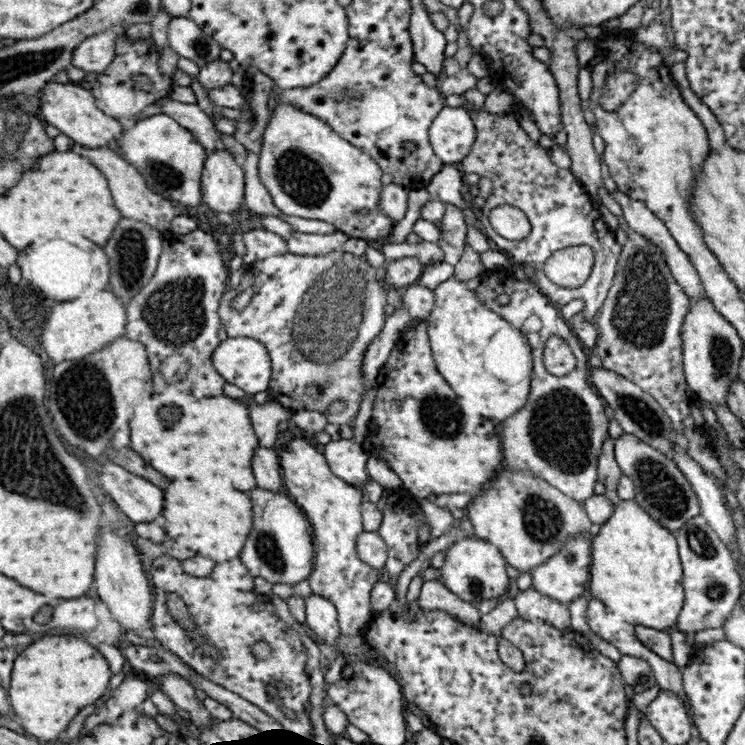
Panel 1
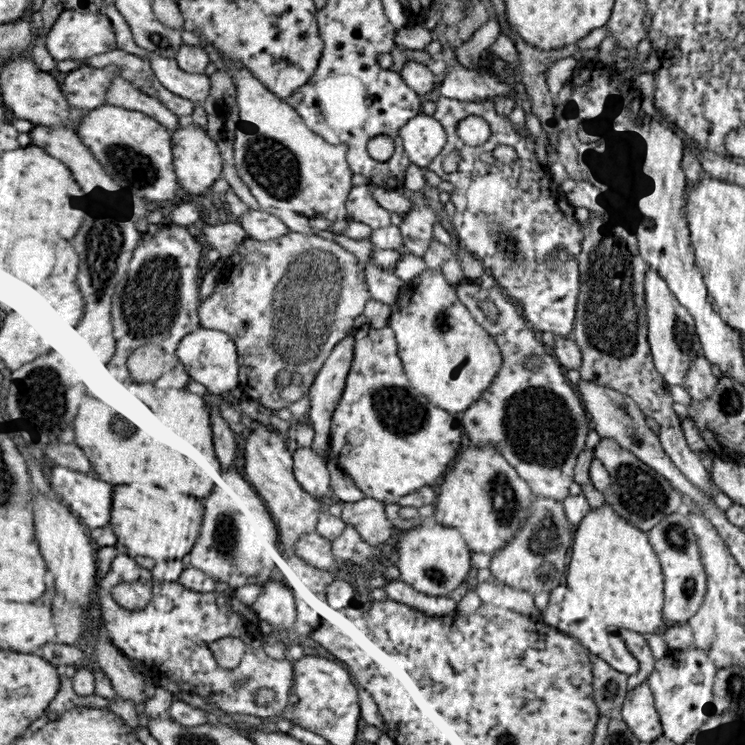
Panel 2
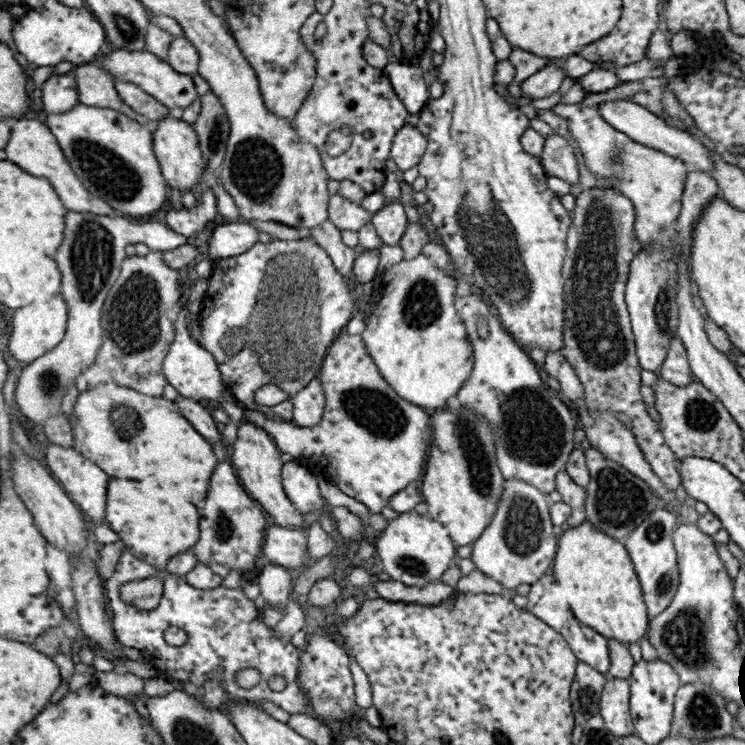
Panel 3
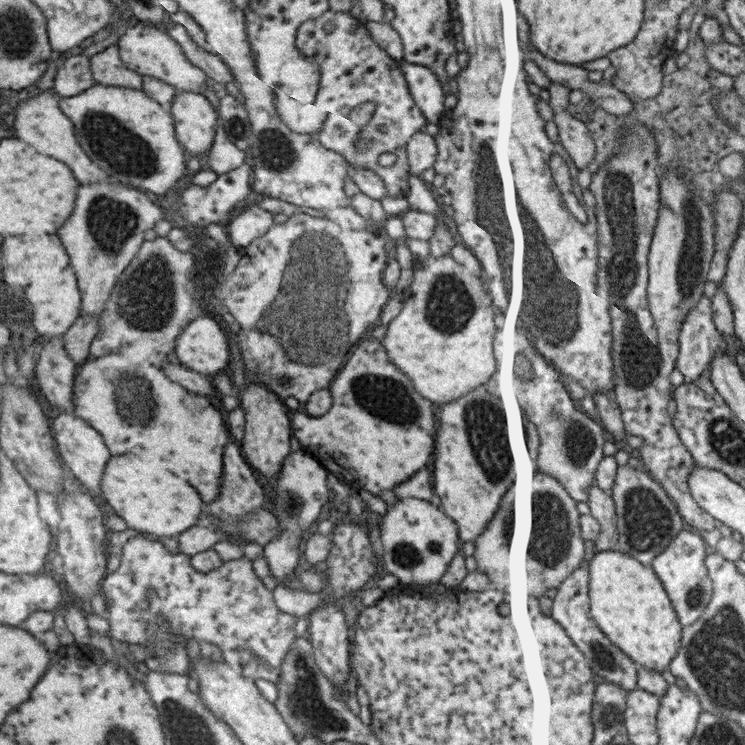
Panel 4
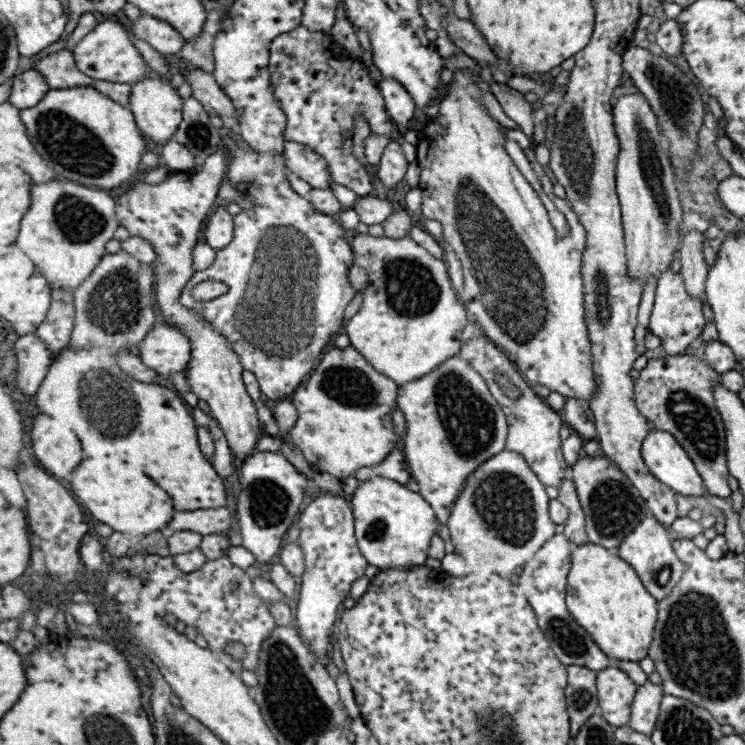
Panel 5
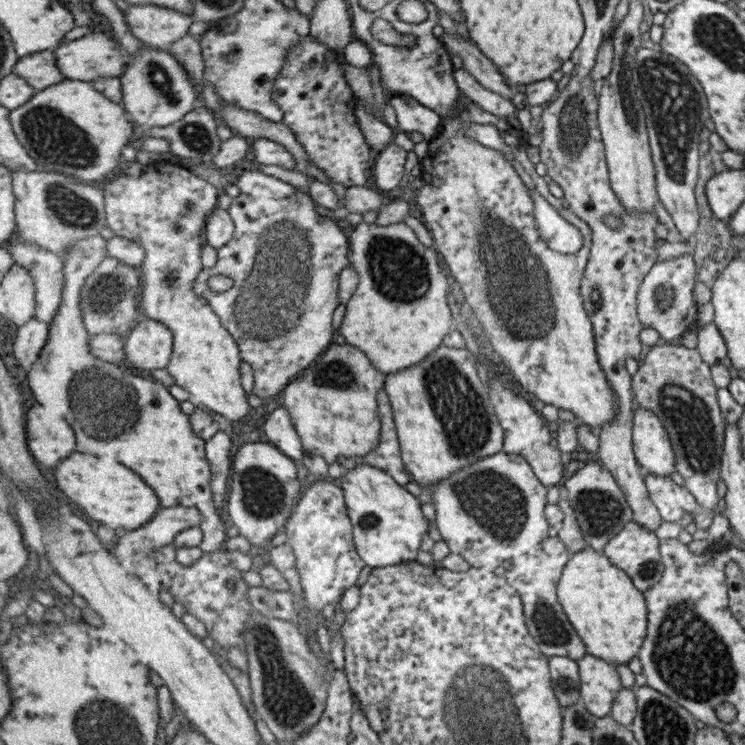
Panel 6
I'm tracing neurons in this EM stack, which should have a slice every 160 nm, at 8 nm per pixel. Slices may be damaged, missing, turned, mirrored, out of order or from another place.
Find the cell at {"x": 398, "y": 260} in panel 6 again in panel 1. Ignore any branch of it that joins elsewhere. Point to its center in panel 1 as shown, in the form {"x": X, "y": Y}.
{"x": 481, "y": 358}

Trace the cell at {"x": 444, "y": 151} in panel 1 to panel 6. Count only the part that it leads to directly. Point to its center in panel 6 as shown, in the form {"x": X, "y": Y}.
{"x": 388, "y": 166}

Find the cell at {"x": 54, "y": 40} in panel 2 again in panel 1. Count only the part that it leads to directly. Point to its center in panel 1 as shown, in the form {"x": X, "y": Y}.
{"x": 95, "y": 55}

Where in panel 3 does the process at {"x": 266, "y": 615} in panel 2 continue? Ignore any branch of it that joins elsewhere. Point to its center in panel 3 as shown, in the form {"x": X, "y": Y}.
{"x": 275, "y": 584}

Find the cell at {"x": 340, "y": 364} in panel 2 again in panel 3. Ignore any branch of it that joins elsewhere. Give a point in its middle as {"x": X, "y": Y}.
{"x": 307, "y": 407}

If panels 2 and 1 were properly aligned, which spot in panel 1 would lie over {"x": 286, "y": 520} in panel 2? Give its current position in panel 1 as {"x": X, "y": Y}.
{"x": 316, "y": 514}

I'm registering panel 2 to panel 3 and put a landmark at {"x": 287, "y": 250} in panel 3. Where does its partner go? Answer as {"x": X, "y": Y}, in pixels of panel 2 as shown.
{"x": 303, "y": 231}

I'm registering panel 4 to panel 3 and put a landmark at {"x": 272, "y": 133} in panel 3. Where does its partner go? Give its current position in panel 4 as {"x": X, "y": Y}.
{"x": 299, "y": 130}

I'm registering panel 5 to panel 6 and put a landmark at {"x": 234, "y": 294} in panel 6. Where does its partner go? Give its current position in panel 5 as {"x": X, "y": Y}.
{"x": 233, "y": 298}

